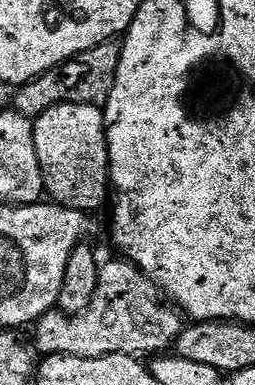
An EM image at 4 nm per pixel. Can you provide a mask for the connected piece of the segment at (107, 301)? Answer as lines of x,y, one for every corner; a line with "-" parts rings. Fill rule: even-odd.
127,259
104,261
98,275
98,291
84,313
70,316
54,308
34,323
34,345
41,354
61,353
82,359
94,359
121,353
139,358
140,353
163,354
175,346
178,335
186,328
185,318
169,303
157,285
137,265

